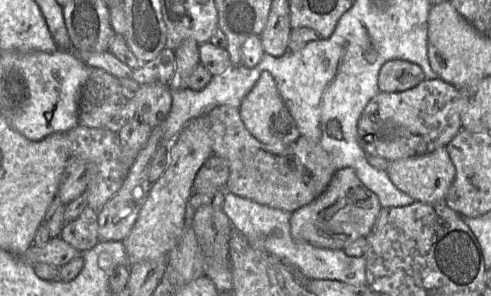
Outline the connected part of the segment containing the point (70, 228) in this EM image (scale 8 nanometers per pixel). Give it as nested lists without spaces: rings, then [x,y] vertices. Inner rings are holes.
[[[87,206],[78,218],[64,225],[59,237],[85,253],[99,242],[98,229],[98,211]]]

